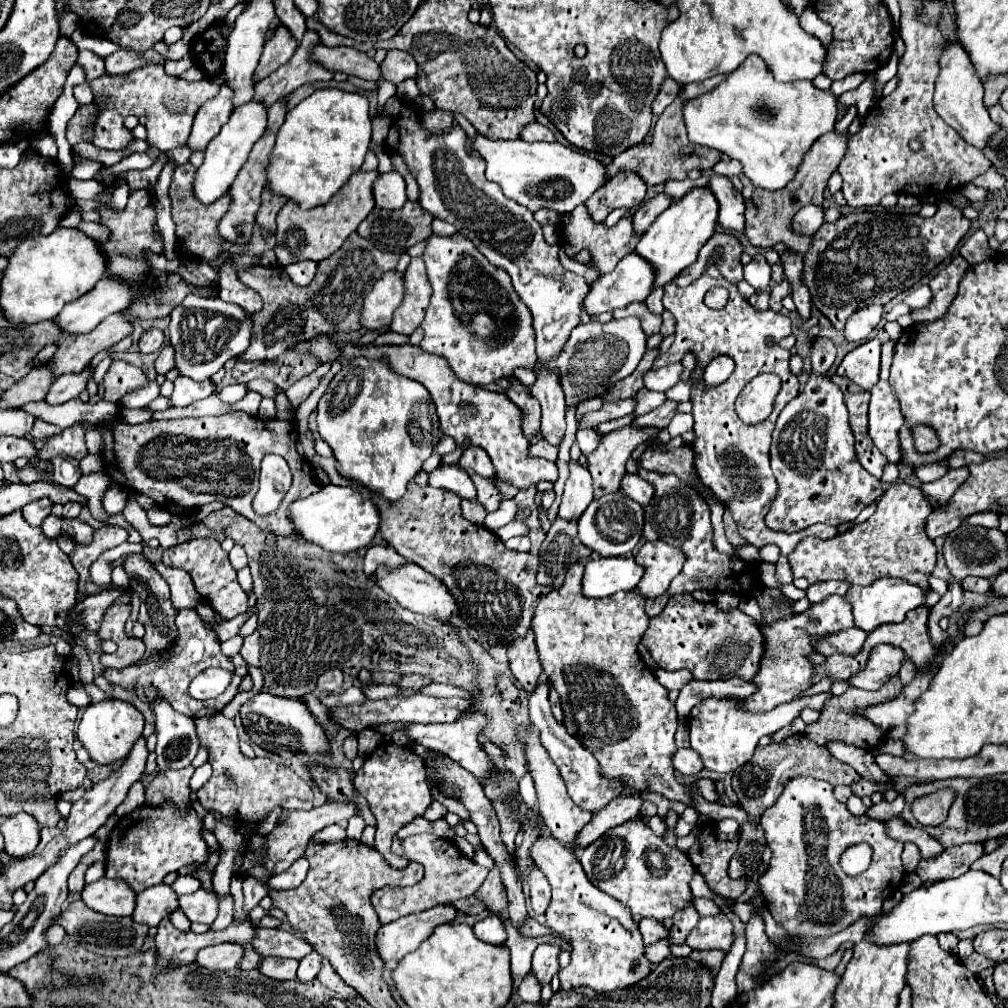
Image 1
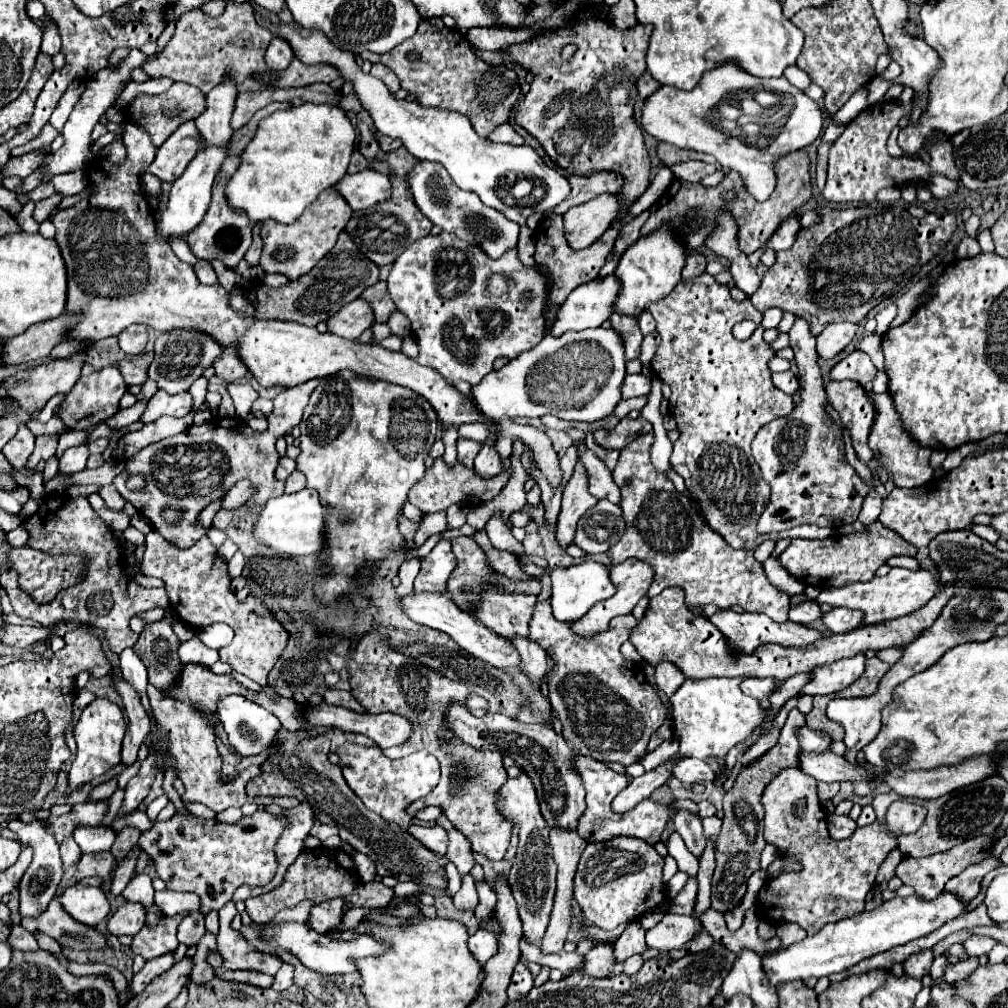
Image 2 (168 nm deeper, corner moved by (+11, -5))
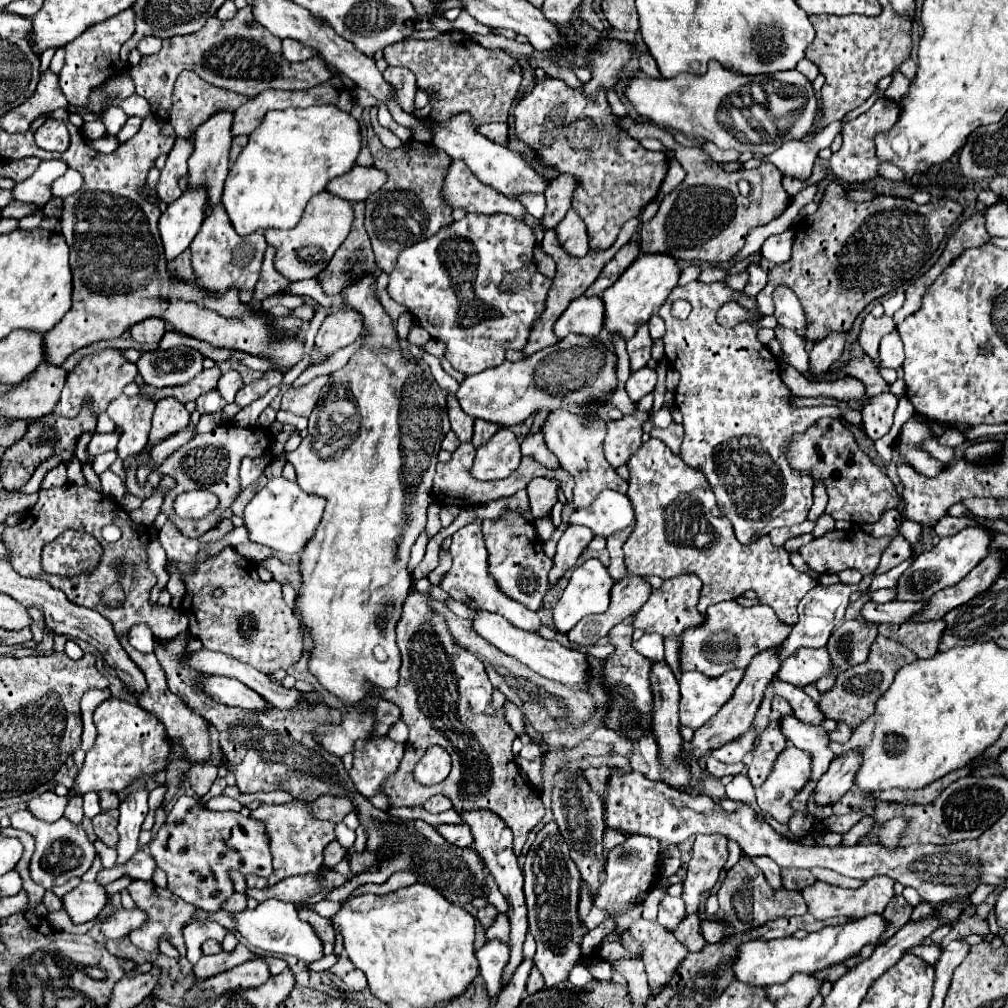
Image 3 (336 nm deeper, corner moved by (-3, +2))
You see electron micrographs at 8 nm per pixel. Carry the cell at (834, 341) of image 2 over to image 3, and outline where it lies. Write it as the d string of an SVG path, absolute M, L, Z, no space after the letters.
M833 331L825 339L817 341L809 351L809 367L813 375L823 375L843 353L847 341L845 331Z

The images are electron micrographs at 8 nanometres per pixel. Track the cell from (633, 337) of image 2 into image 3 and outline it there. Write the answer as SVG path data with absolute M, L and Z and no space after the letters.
M643 323L643 325L639 325L637 333L631 339L627 339L631 371L637 371L647 365L647 361L651 359L651 345L653 345L653 339L647 331L647 323Z

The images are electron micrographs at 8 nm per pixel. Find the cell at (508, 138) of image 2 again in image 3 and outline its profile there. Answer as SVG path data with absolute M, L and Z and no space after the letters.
M487 123L487 125L481 125L479 131L483 131L483 135L487 135L495 143L507 145L507 141L509 141L509 137L507 137L509 123Z

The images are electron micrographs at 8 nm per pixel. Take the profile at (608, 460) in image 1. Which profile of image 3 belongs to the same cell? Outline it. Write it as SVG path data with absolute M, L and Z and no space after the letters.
M583 525L567 527L567 531L557 541L557 553L555 553L553 569L551 569L551 583L555 583L559 577L563 577L563 573L577 563L579 555L583 553L583 549L589 545L591 539L593 539L591 529L587 529Z

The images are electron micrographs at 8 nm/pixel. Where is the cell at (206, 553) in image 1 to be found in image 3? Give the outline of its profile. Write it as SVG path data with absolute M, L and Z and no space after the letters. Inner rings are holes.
M223 519L219 527L207 531L207 535L187 539L167 521L159 531L159 543L167 551L169 563L181 561L195 569L193 573L183 573L173 565L167 567L167 573L177 573L185 581L185 603L181 603L181 611L191 619L189 633L197 637L205 649L223 651L271 675L277 669L295 665L303 655L303 629L299 619L285 605L281 585L273 579L263 583L257 575L257 565L241 557L233 547L225 547L221 553L197 563L197 553L207 547L207 539L223 539L233 527L231 519ZM215 589L223 589L223 595L215 597Z

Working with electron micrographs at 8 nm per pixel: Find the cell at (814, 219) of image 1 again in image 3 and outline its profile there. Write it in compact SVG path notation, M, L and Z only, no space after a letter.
M701 263L703 271L701 271L701 277L699 281L705 281L705 283L713 283L713 281L723 281L729 273L717 265L709 265L709 263Z

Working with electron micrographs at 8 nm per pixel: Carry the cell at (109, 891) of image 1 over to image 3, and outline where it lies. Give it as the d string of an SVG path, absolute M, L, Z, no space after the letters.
M97 881L79 883L71 893L63 897L63 907L73 923L85 923L95 919L107 903L105 887Z

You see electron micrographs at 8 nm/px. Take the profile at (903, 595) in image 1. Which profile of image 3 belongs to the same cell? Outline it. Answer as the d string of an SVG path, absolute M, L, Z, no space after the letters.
M967 527L963 531L959 531L959 535L941 539L929 553L923 551L915 557L913 565L899 577L895 591L897 591L897 599L899 601L927 601L933 593L945 589L945 587L953 587L957 585L989 551L987 551L987 543L989 543L989 535L993 531L991 529L983 529L981 527Z

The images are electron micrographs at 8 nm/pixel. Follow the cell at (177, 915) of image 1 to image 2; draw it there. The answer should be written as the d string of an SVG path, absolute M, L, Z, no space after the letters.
M181 914L177 916L163 916L157 926L143 926L137 936L133 936L131 950L133 954L141 956L143 960L153 960L157 956L175 952L179 942L177 942L177 926L183 920Z

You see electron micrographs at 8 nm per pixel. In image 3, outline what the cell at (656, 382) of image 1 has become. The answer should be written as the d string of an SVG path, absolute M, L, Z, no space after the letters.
M643 367L635 373L631 373L631 377L625 383L625 391L637 403L643 395L647 395L655 389L655 383L657 383L657 371L649 369L649 367Z

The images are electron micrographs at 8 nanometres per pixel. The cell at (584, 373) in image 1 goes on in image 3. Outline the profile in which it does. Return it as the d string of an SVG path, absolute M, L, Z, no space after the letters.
M575 335L557 341L521 361L505 361L499 367L469 375L457 391L461 409L475 417L503 427L523 423L539 409L587 411L593 405L605 405L617 389L617 355L601 341L587 335Z

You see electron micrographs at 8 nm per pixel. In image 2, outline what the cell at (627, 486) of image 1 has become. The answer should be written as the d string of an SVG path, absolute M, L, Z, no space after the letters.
M573 442L573 446L579 452L579 462L583 464L587 478L589 478L589 492L601 500L607 498L611 502L619 502L621 500L621 490L615 486L611 472L605 468L603 460L597 458L597 454L593 450L589 450L587 446L581 446L579 442Z

